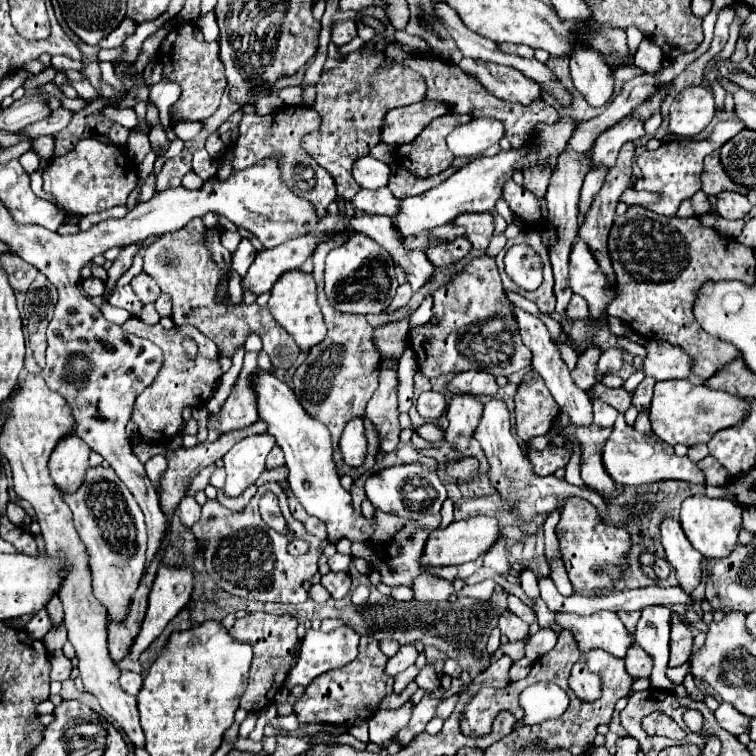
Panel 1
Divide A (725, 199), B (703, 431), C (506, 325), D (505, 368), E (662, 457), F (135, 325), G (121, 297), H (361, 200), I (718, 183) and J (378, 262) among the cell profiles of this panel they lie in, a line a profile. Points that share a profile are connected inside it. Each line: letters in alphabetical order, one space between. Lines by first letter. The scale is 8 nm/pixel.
A
B
C D
E
F
G
H
I
J

